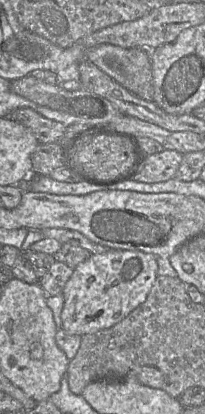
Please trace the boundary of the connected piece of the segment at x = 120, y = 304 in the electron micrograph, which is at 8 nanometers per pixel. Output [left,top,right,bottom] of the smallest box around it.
[61,249,158,336]

